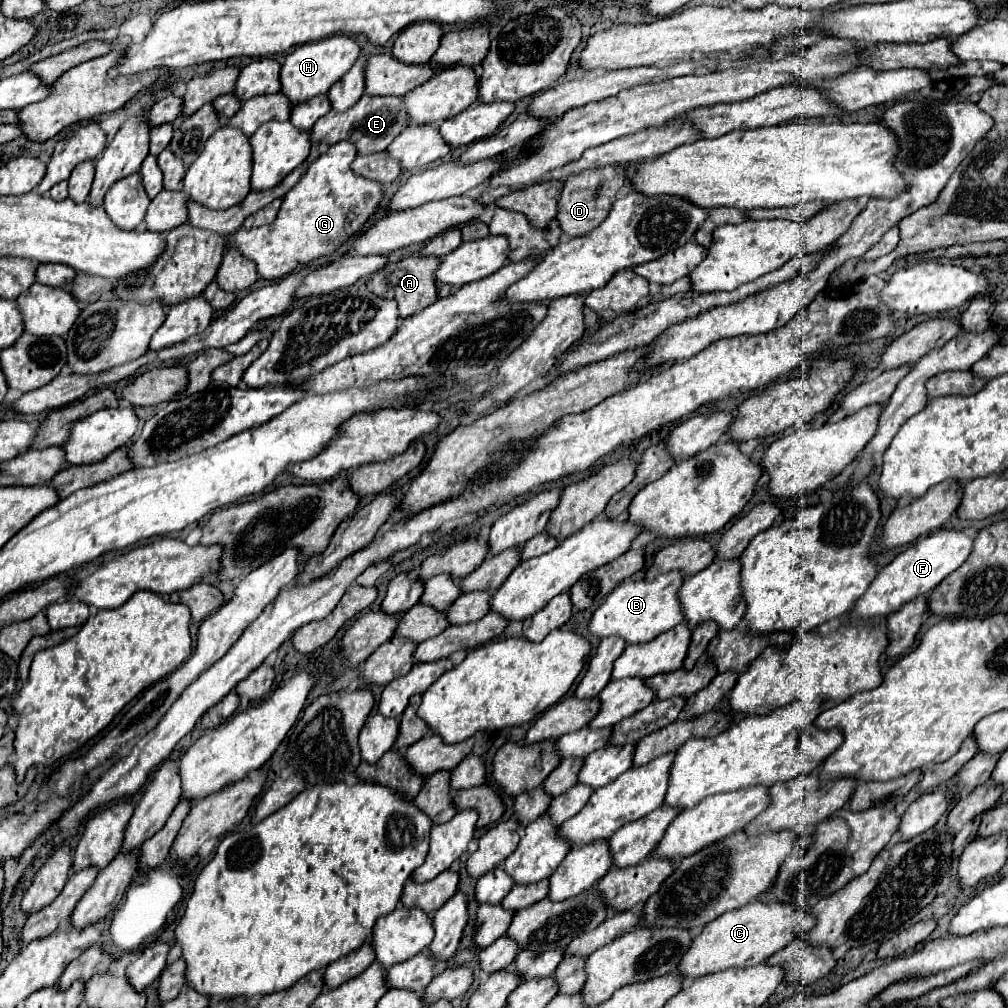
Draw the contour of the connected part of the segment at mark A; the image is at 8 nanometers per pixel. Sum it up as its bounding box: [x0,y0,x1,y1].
[366,255,440,319]

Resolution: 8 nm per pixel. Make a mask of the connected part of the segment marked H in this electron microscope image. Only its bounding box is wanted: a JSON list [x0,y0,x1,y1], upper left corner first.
[282,35,360,105]

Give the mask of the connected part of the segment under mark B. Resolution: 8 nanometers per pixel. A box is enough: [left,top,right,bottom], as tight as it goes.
[590,571,684,643]

